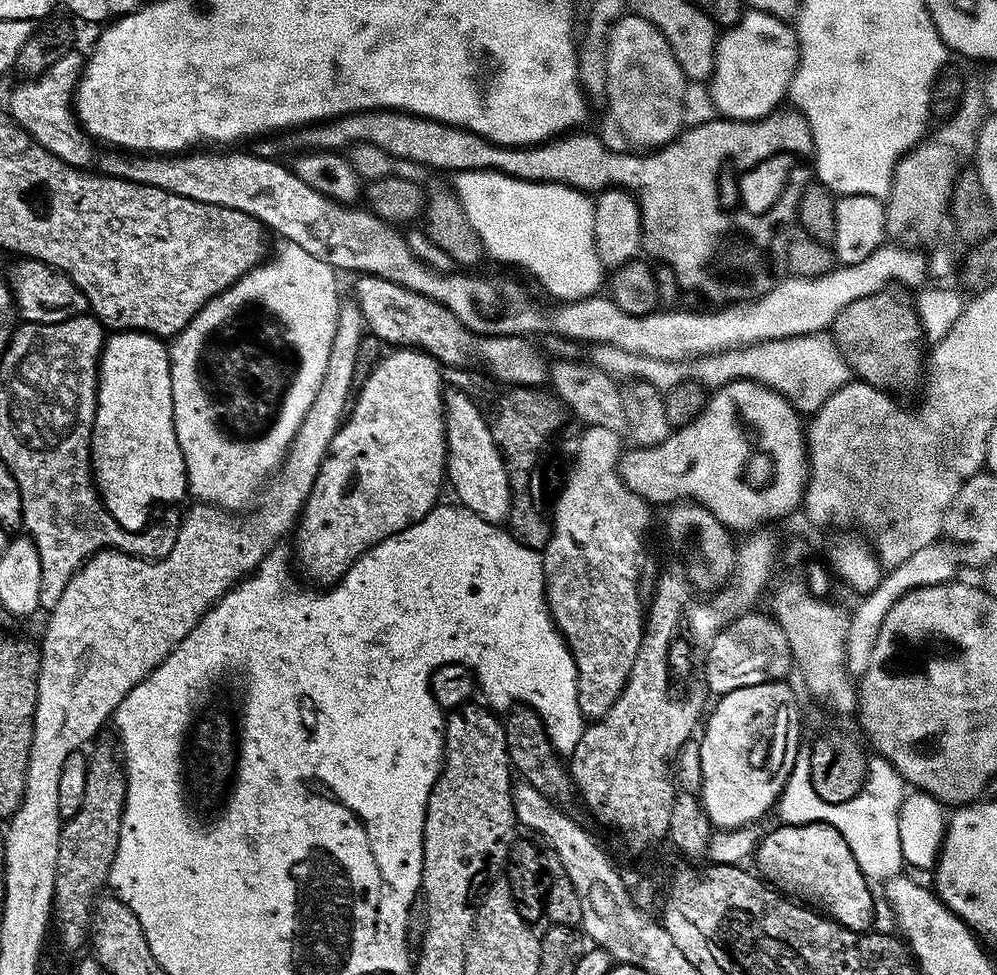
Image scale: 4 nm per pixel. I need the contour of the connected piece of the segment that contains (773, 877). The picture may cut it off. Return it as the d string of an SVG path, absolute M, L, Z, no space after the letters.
M781 823L777 827L765 840L763 837L757 843L755 871L772 888L823 910L843 928L869 931L876 916L876 900L868 889L870 881L854 860L842 834L826 823Z

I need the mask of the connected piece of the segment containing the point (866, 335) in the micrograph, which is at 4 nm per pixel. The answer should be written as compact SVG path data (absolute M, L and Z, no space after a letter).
M889 286L850 302L837 314L830 333L851 371L865 384L892 390L895 384L912 384L919 372L921 375L926 348L924 352L920 345L922 333L916 301L907 287Z

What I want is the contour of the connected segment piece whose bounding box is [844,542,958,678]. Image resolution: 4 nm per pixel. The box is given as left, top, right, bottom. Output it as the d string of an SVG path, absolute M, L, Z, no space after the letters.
M937 542L930 546L922 546L922 550L917 550L913 556L906 558L906 562L885 571L873 592L861 595L857 599L860 601L857 602L856 609L851 609L848 618L846 658L844 659L853 677L858 678L864 673L866 666L870 666L870 654L874 654L874 642L878 642L878 630L882 630L882 622L886 622L886 614L890 614L890 606L894 606L898 598L913 592L915 588L947 584L957 575L956 564L958 565L957 557L947 543Z

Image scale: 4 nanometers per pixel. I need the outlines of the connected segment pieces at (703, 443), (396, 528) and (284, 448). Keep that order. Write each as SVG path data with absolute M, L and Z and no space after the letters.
M741 379L731 380L728 384L722 385L721 388L715 389L707 397L702 414L698 414L698 418L694 422L690 422L684 428L672 430L669 436L656 447L625 447L619 457L619 473L622 482L638 495L644 501L652 506L664 504L671 505L673 502L679 501L681 498L691 498L697 504L700 504L710 512L718 520L725 525L729 530L735 530L740 534L747 533L749 530L759 529L767 520L780 520L783 516L788 516L792 511L801 507L804 498L804 489L810 479L810 469L808 466L808 445L806 443L806 424L802 419L800 412L787 396L774 389L756 383L753 380Z
M397 347L389 351L389 354L381 355L379 362L372 367L370 378L366 378L364 385L358 389L354 396L354 403L347 413L346 419L341 423L339 430L334 434L330 442L328 452L324 455L322 466L316 475L316 481L312 487L312 492L308 496L303 509L298 517L298 527L296 532L296 552L294 548L294 560L300 563L300 568L313 580L316 586L331 586L340 580L346 574L346 570L354 563L364 552L369 552L378 542L393 536L395 532L401 532L410 527L411 524L417 524L430 509L437 507L441 499L440 487L445 487L446 473L445 460L448 458L447 442L445 440L444 430L444 396L445 386L440 385L441 365L436 357L429 356L427 352L419 351L415 348Z
M284 246L284 249L272 261L270 260L260 263L257 268L252 268L238 282L230 285L225 292L218 294L210 302L206 302L206 306L202 306L200 313L174 337L170 344L174 430L178 434L178 446L184 455L188 492L196 495L197 501L225 510L247 509L257 499L265 483L264 476L271 477L283 465L292 439L302 426L304 416L310 410L318 390L322 387L322 378L326 374L326 362L330 362L330 346L334 342L338 310L342 303L342 297L336 293L337 269L306 254L306 250L295 246Z

